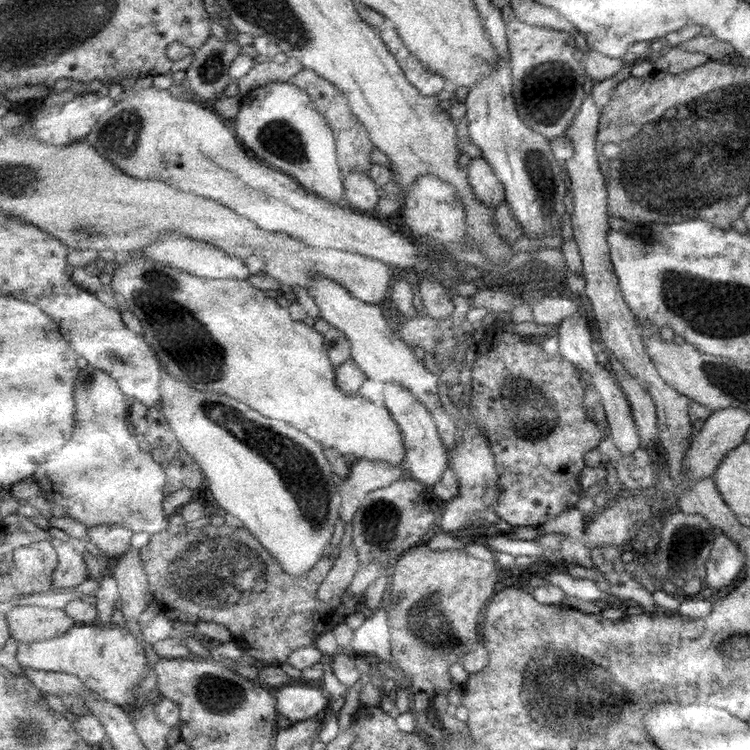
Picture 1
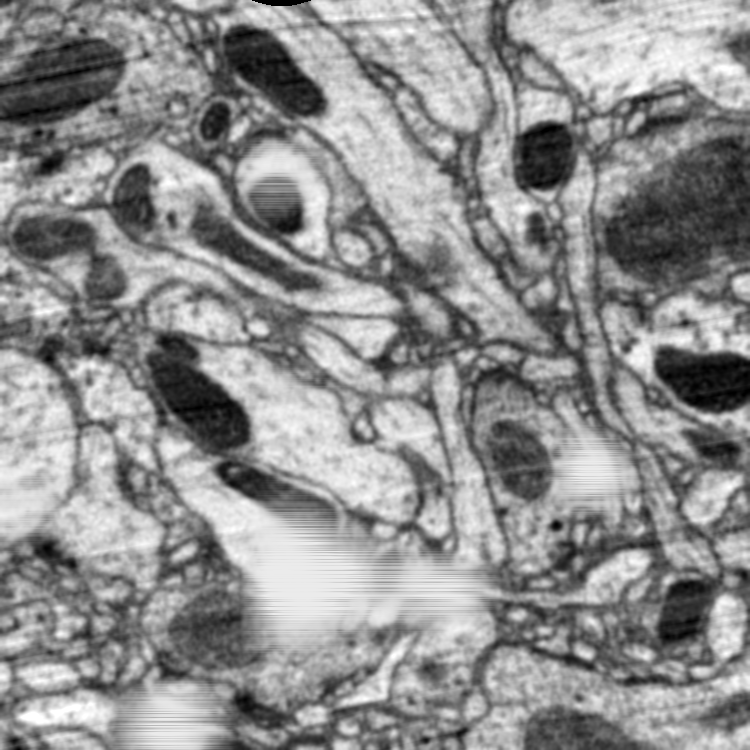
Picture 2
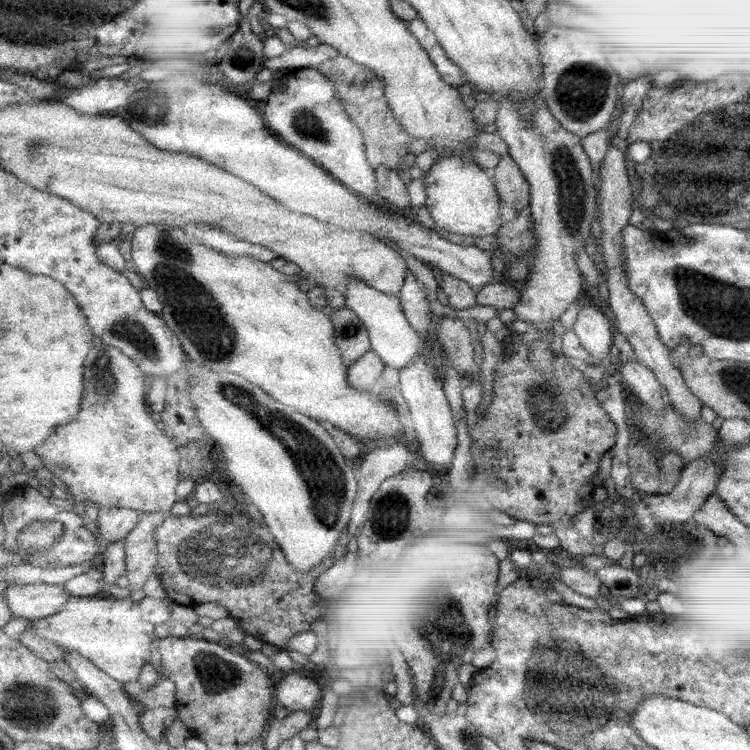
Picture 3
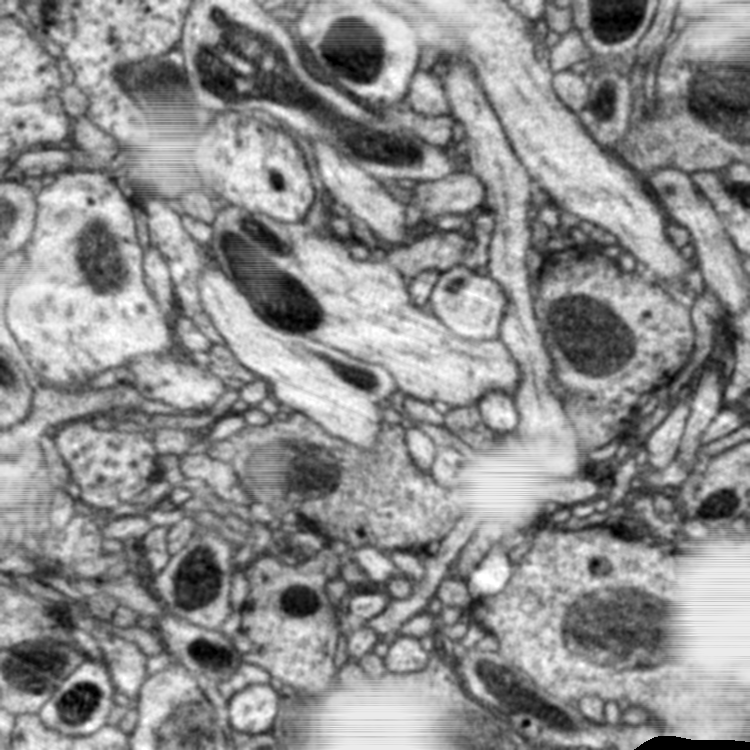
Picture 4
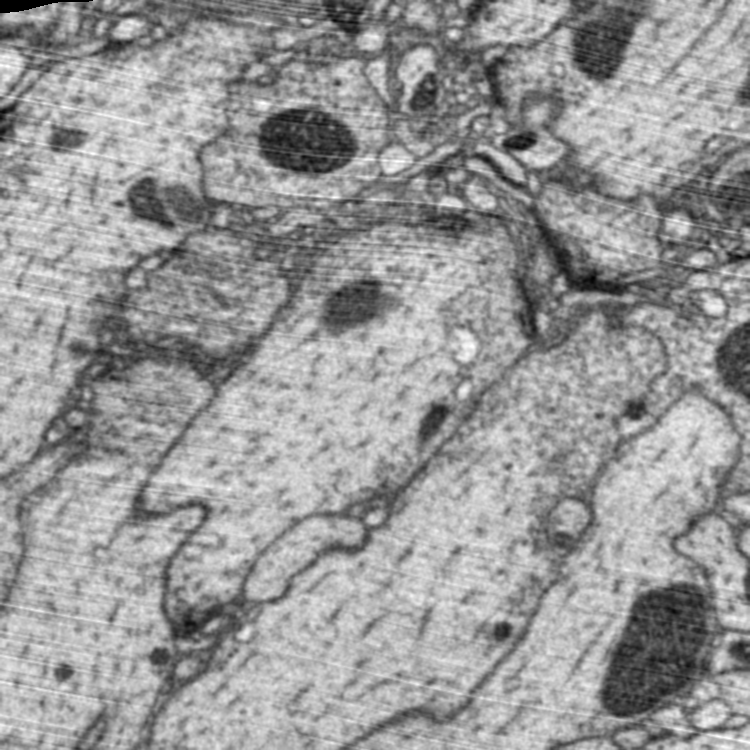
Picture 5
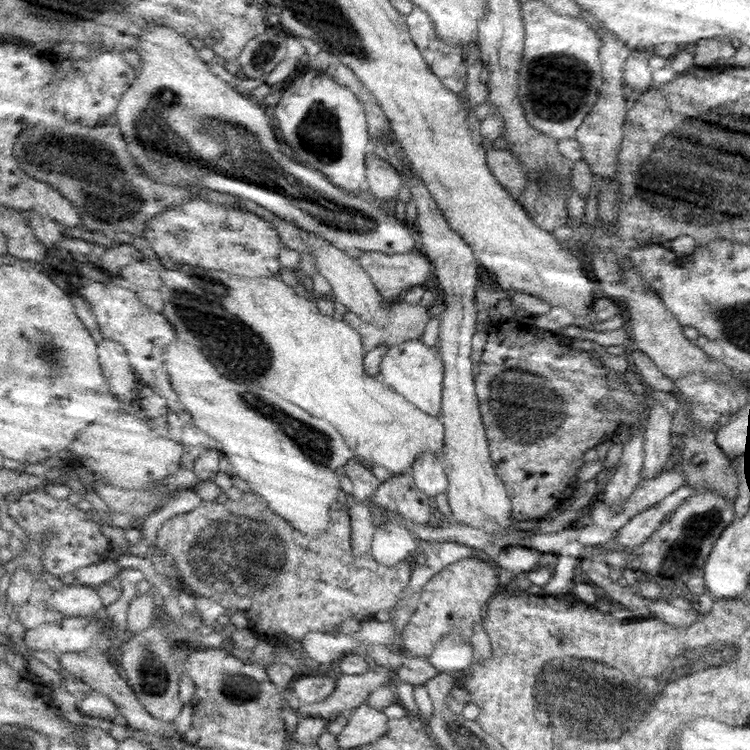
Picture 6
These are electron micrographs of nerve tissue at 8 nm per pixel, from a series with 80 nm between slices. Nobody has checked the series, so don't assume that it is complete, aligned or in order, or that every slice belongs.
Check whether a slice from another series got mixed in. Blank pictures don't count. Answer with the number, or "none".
5

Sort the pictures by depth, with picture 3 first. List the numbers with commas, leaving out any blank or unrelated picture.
3, 1, 2, 6, 4

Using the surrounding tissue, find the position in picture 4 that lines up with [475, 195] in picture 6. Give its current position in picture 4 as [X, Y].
[537, 120]

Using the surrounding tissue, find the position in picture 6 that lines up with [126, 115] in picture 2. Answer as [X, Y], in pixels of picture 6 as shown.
[156, 34]

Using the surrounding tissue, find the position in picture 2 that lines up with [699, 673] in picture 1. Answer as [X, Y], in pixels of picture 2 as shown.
[705, 735]

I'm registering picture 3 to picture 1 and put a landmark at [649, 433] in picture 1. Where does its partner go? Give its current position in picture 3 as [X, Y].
[663, 436]

